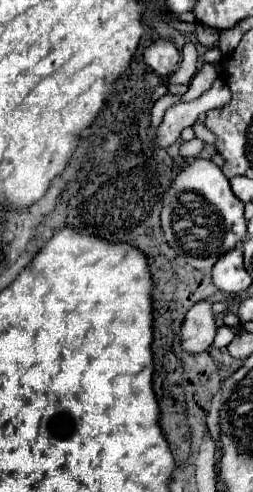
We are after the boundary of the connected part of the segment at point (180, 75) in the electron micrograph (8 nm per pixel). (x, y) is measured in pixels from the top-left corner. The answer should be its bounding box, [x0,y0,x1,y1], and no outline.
[164,42,198,84]

